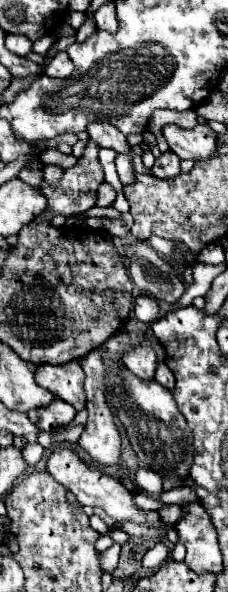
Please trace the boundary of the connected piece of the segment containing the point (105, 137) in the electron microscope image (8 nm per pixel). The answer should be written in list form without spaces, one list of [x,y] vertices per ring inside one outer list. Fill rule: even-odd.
[[[92,122],[92,124],[88,124],[86,130],[88,130],[90,138],[96,140],[96,144],[100,148],[112,148],[112,150],[116,150],[120,154],[130,152],[130,146],[128,146],[124,134],[112,124],[108,124],[108,122]]]

